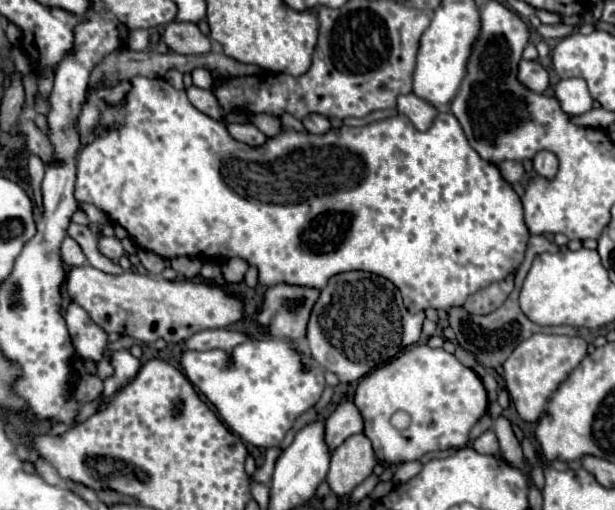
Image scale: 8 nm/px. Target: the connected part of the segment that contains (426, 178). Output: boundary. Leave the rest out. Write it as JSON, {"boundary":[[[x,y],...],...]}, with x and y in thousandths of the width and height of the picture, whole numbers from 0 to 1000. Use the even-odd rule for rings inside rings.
{"boundary":[[[228,147],[211,155],[211,178],[205,182],[205,194],[198,202],[172,206],[166,214],[163,237],[156,245],[156,269],[150,280],[133,288],[127,308],[120,382],[133,398],[156,402],[163,414],[176,422],[179,433],[185,433],[185,441],[189,437],[198,441],[211,457],[211,465],[218,465],[221,480],[267,508],[325,500],[325,496],[345,508],[393,504],[407,520],[420,524],[423,555],[433,563],[442,563],[449,555],[472,555],[472,559],[498,559],[498,563],[524,567],[530,551],[546,535],[602,531],[634,547],[647,563],[647,571],[654,575],[654,590],[667,614],[680,614],[696,602],[728,606],[738,598],[754,598],[761,578],[774,575],[784,563],[793,563],[800,551],[816,551],[829,531],[839,531],[852,508],[852,492],[859,476],[855,469],[859,449],[852,441],[846,386],[836,378],[826,355],[820,355],[807,324],[784,316],[784,308],[777,308],[777,300],[758,276],[758,265],[751,261],[745,233],[732,218],[719,218],[702,241],[702,249],[689,261],[680,257],[660,225],[647,225],[628,237],[602,241],[595,249],[559,245],[553,253],[537,253],[527,265],[462,253],[455,265],[436,273],[433,284],[407,288],[374,269],[364,241],[348,237],[345,229],[335,229],[328,218],[322,218],[306,198],[302,178],[283,175],[270,155],[241,155]],[[166,253],[172,253],[172,265],[163,265]]]}

